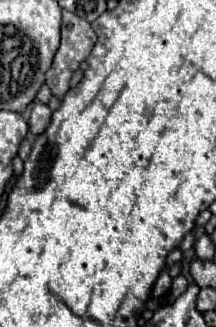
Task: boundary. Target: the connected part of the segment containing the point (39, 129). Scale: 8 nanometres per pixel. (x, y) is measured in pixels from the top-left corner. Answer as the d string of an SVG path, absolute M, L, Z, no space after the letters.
M36 102L34 108L32 108L32 114L30 114L30 120L28 120L30 132L32 132L34 136L40 136L40 134L48 128L50 118L52 118L52 110L50 110L48 106Z

